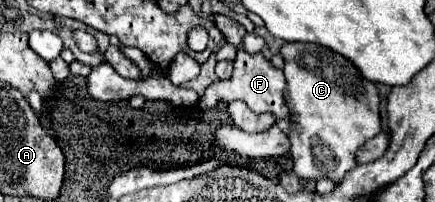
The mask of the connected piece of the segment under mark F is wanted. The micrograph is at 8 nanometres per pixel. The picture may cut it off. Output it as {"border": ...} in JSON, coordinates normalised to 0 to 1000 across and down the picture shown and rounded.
{"border":[[[494,79],[494,99],[499,99],[499,139],[513,158],[517,198],[545,238],[540,347],[536,347],[536,376],[526,396],[490,406],[485,426],[476,426],[471,465],[453,505],[453,535],[457,545],[480,545],[480,535],[494,535],[499,515],[526,515],[536,495],[559,495],[591,564],[623,554],[628,574],[660,594],[664,554],[660,554],[660,525],[655,525],[655,495],[651,495],[651,465],[655,465],[655,376],[651,376],[651,356],[628,337],[623,307],[605,267],[572,267],[572,257],[559,248],[559,178],[568,168],[559,129],[549,129],[545,109],[536,109],[517,79]]]}

